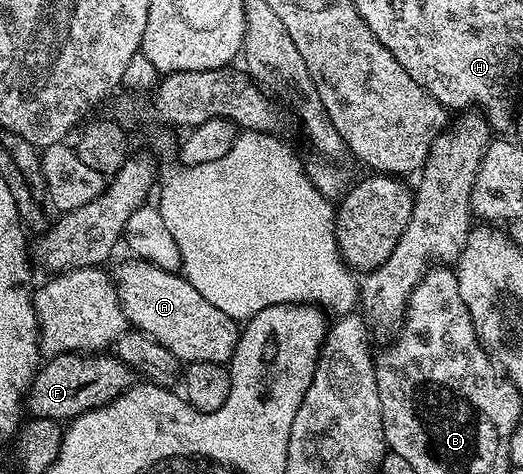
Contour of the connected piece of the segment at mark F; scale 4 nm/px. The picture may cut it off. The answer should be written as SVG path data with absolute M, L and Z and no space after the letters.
M109 352L55 354L48 361L38 369L25 395L25 406L33 418L50 418L65 424L83 412L107 405L135 385L134 371Z

